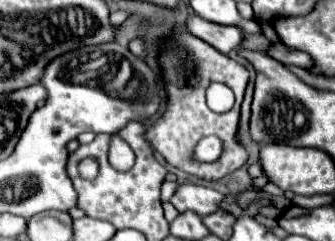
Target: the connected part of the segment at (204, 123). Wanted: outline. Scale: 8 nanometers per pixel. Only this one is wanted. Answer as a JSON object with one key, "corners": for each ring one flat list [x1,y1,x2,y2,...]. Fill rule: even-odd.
{"corners":[[179,32,175,34,169,42,163,44,161,50,161,70,165,78,165,88,169,94,167,110,157,122,147,130,147,140,153,144,153,148,175,168,193,174,203,180,219,180,237,168,241,168,249,154,243,150,243,146,237,142,237,128,239,128,239,116,241,116,241,102,245,96,245,88,249,82,249,72,245,66,235,62,233,58,217,52,213,46,207,42,195,38,189,32],[211,82,221,82,233,88,235,92,235,106,227,114,215,114,209,110,205,102,205,90],[205,136,219,136,223,142,223,154,217,162,211,164,201,164,193,160,193,148,195,144,205,138]]}

